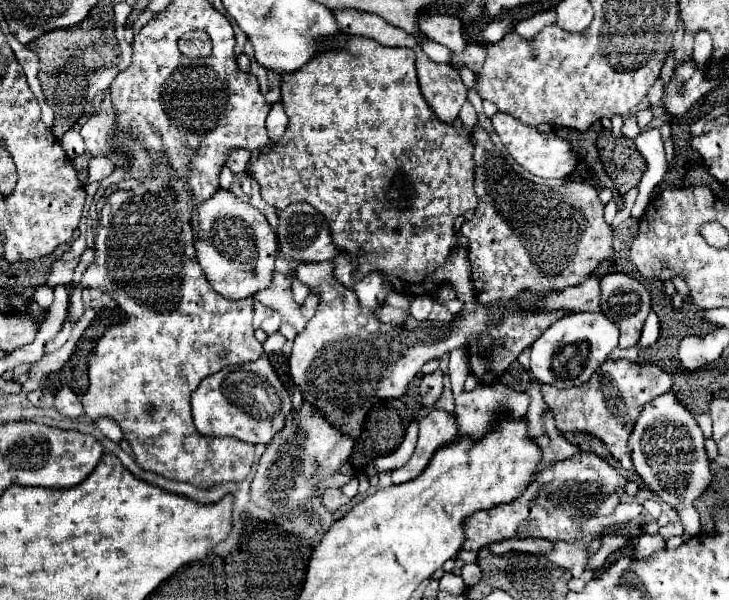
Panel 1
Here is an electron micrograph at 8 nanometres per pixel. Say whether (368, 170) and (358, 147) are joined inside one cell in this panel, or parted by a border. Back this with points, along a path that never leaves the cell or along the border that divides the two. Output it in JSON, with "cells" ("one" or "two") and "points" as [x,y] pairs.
{"cells":"one","points":[[365,156],[359,154]]}

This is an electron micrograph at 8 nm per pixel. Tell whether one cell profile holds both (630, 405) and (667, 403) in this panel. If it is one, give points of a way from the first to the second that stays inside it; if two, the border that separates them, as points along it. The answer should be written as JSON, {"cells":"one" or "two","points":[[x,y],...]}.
{"cells":"two","points":[[635,472],[631,454],[628,450],[628,442],[632,435],[632,430],[644,406],[654,400],[654,398],[672,390]]}

